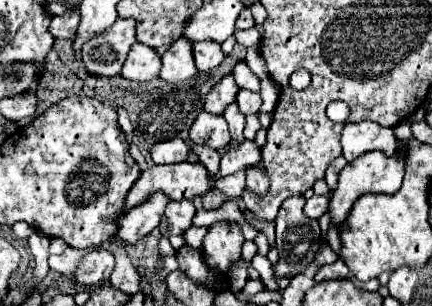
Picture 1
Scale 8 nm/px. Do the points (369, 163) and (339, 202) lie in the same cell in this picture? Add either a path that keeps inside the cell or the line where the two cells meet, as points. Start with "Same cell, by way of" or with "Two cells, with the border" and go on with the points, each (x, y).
Same cell, by way of (354, 180)

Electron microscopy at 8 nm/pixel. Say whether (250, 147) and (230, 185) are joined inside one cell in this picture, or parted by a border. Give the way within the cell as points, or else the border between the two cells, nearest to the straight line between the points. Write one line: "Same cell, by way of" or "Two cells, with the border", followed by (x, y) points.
Two cells, with the border (215, 187), (215, 181), (217, 181), (217, 179), (220, 179), (224, 176), (235, 174), (239, 171), (245, 171)

